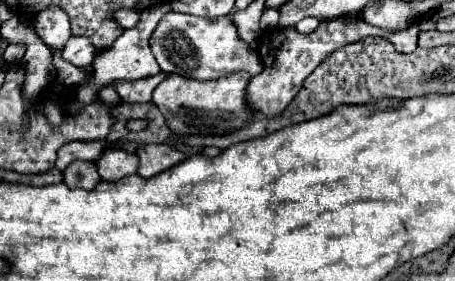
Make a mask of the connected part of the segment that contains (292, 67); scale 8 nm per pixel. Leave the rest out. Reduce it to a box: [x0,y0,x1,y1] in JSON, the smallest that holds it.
[245,18,419,118]

